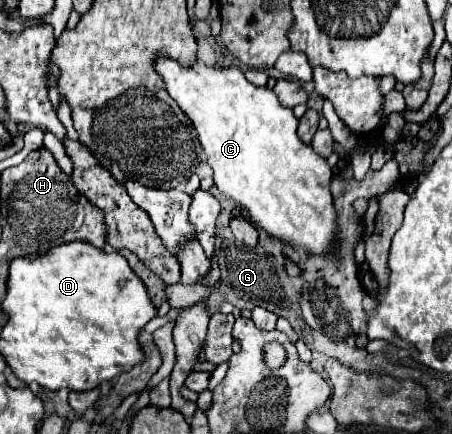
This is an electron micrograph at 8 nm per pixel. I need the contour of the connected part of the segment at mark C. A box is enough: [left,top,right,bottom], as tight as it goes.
[154,53,336,253]

